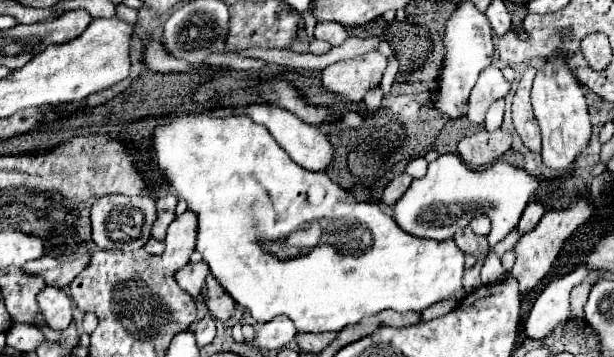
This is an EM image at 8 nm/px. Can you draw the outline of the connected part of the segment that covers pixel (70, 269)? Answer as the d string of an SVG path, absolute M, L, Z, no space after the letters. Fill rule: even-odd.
M44 255L40 259L28 261L22 267L22 273L40 275L40 277L44 277L46 285L52 285L52 287L68 287L74 281L74 277L88 265L88 259L90 257L86 255L86 257L74 259L74 261L60 261L60 259Z

